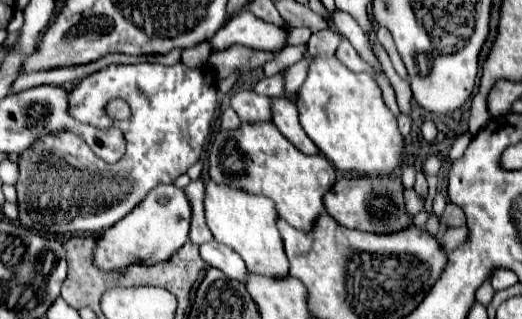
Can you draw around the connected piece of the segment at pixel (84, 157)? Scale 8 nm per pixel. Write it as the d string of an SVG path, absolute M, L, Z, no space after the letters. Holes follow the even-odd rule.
M182 61L174 65L160 65L160 63L112 63L76 83L68 91L68 115L80 123L88 123L92 127L120 127L128 141L126 155L114 163L108 165L102 159L98 159L90 147L72 131L58 131L58 133L44 133L38 137L38 141L28 147L18 161L18 181L16 181L16 193L18 193L18 213L20 223L28 229L40 231L40 233L54 233L54 235L76 235L76 233L90 233L98 235L112 227L116 221L126 217L156 185L160 183L172 183L176 177L184 175L202 155L204 145L210 137L210 125L216 117L218 109L218 97L216 97L216 75L210 69L210 65L202 67L188 67ZM112 99L122 99L132 107L132 115L128 121L114 121L106 113L106 105ZM74 171L80 175L80 179L74 179ZM86 173L108 173L112 181L86 181Z

